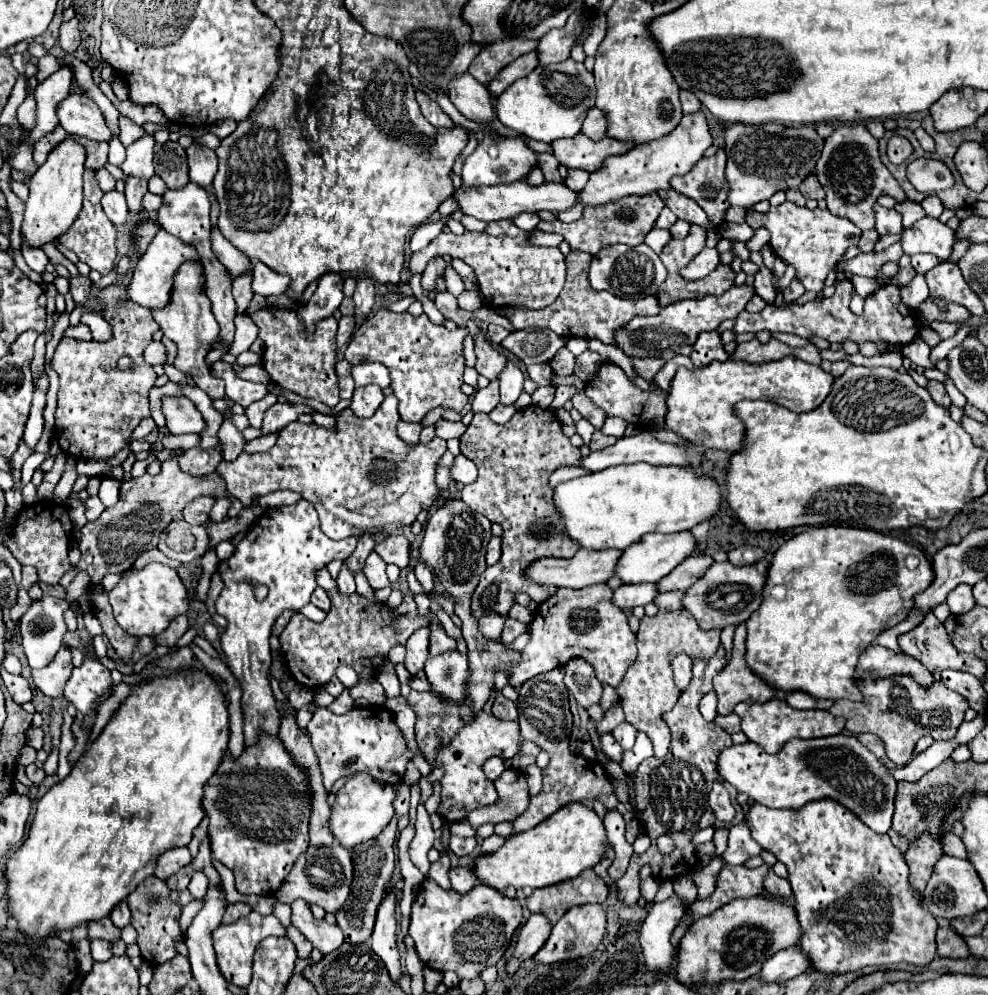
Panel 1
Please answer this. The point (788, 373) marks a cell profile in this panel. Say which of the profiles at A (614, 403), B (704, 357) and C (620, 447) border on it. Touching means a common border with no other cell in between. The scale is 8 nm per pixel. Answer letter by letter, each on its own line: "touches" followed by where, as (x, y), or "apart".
A: touches (665, 409)
B: touches (712, 361)
C: touches (695, 446)

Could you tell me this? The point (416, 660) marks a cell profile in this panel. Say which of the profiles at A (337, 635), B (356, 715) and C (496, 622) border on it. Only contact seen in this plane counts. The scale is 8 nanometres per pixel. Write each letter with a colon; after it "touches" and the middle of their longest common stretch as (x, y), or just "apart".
A: touches (415, 631)
B: apart
C: apart

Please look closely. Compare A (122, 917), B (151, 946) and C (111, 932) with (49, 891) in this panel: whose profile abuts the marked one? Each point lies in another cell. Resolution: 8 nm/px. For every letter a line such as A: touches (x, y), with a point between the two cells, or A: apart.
A: touches (115, 907)
B: touches (137, 885)
C: touches (97, 919)

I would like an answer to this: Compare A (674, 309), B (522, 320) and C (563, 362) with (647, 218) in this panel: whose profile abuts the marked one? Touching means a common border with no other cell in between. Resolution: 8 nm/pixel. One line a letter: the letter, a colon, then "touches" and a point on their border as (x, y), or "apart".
A: apart
B: touches (582, 251)
C: apart

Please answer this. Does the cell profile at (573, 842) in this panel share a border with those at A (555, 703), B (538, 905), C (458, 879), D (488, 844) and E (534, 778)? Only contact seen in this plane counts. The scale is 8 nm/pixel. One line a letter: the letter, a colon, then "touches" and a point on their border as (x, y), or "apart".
A: touches (551, 815)
B: touches (565, 879)
C: touches (474, 874)
D: touches (495, 849)
E: apart

